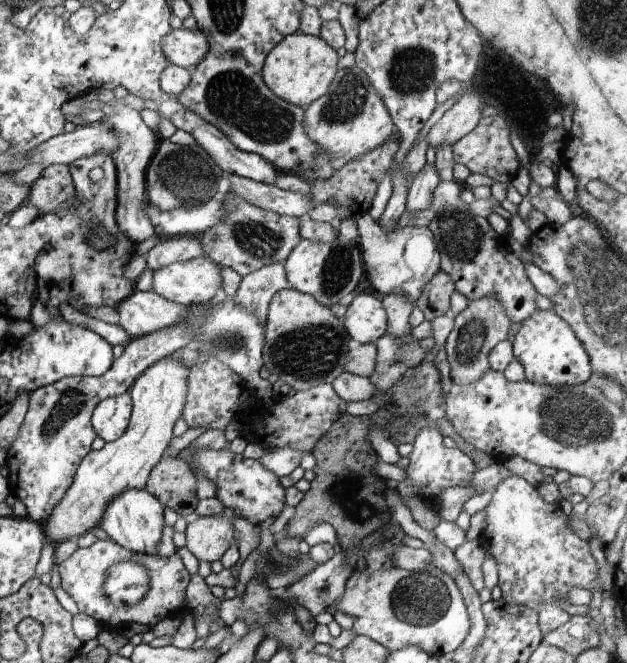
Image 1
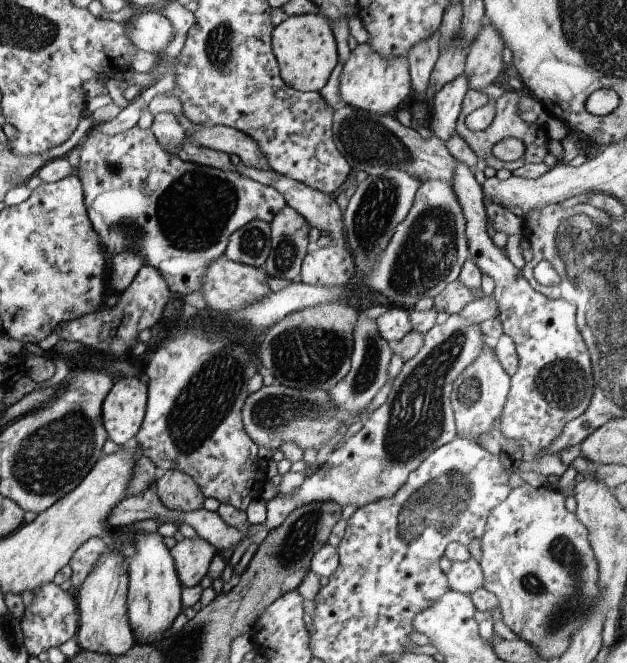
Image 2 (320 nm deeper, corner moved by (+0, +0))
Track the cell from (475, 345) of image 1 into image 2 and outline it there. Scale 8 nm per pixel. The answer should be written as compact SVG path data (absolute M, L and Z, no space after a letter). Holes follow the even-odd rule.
M492 342L485 344L485 349L480 356L464 372L456 378L451 393L452 408L454 408L454 419L456 420L457 437L478 438L484 436L495 425L506 404L511 385L511 376L503 369L497 361L493 351Z

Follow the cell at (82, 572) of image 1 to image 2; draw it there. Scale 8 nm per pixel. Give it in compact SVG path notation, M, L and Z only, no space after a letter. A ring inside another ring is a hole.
M90 538L88 542L84 542L76 554L72 556L69 568L72 570L72 589L75 593L77 588L82 586L82 582L88 578L88 574L92 574L92 568L96 566L98 558L102 558L102 554L108 550L108 546L104 540L100 538Z

